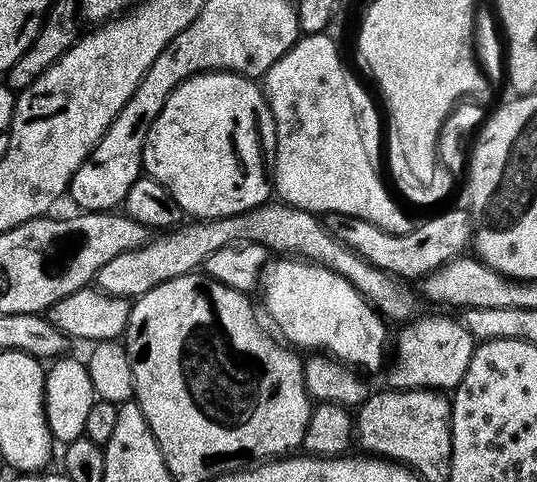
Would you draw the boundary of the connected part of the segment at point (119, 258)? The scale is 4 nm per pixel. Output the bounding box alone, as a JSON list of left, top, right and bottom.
[97,203,419,323]

